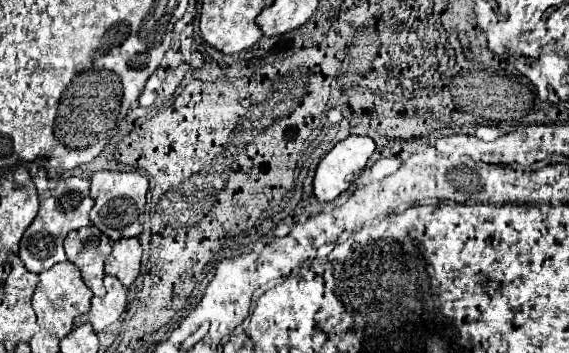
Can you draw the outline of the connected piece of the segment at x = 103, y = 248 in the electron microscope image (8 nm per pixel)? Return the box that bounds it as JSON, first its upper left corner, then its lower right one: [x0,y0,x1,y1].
[65,224,111,296]

